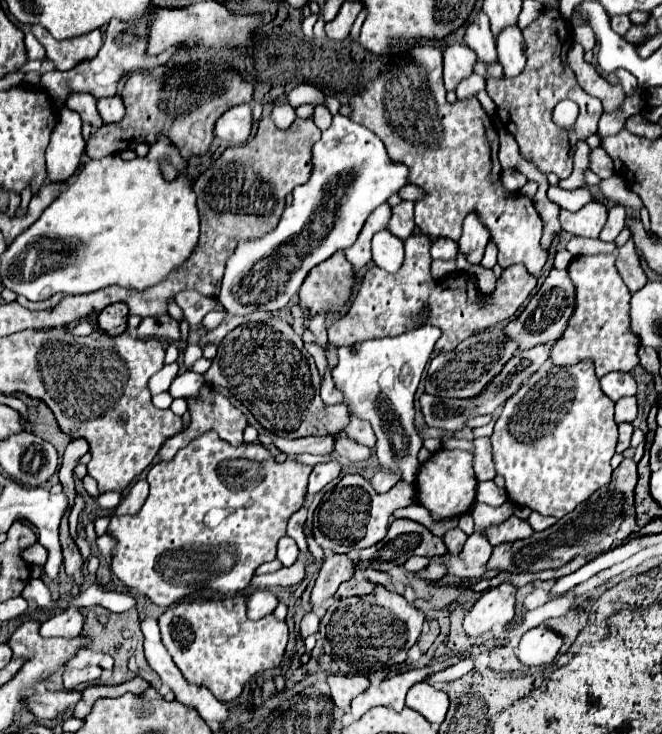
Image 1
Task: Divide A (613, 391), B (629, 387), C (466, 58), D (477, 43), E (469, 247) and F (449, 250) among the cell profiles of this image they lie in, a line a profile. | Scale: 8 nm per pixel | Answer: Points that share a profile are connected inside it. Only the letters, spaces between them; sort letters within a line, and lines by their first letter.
A B
C
D
E
F

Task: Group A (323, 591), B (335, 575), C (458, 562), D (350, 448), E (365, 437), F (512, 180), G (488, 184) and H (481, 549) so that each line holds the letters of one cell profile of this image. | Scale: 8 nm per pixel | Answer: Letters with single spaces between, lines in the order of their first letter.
A B
C H
D
E
F
G

